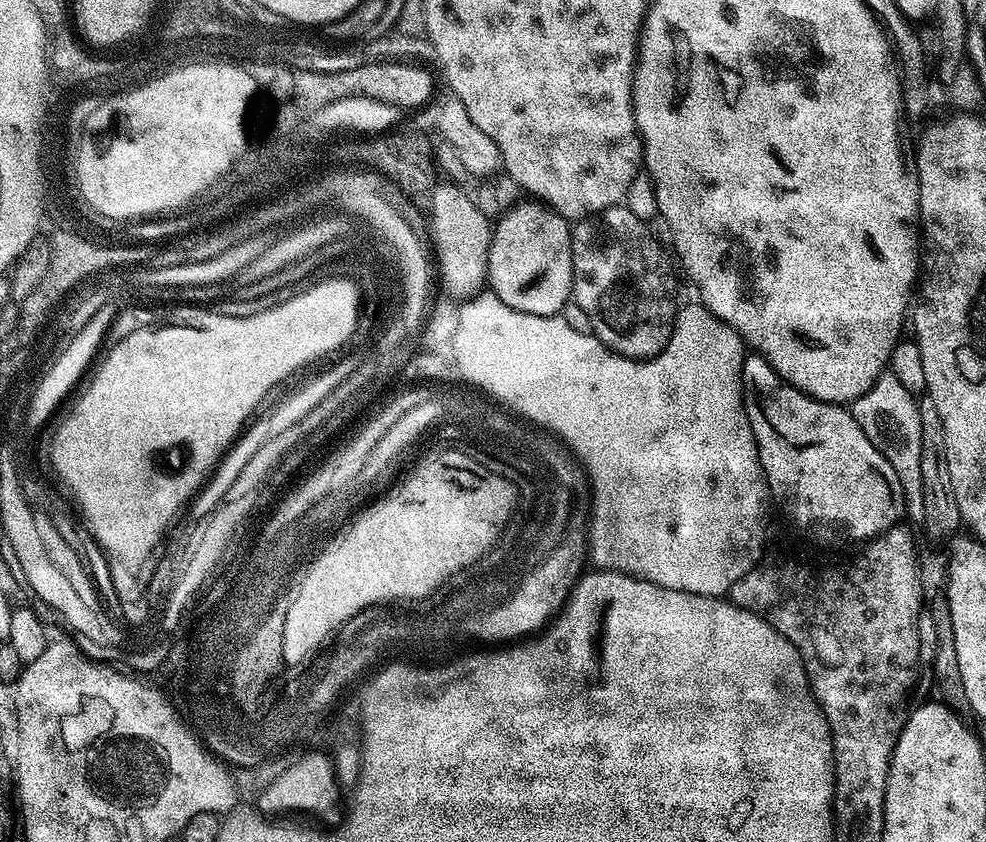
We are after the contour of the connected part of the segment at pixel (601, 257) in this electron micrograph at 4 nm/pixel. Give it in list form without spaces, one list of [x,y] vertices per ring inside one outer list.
[[[618,203],[604,212],[577,220],[571,225],[572,230],[572,295],[571,299],[590,318],[592,335],[597,336],[619,356],[629,356],[632,360],[644,360],[656,356],[670,342],[672,325],[676,323],[676,270],[677,265],[669,249],[659,244],[652,237],[649,225]]]

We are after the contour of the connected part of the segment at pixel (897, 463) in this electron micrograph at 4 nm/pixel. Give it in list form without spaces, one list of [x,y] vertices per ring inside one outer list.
[[[886,370],[850,405],[854,422],[862,426],[862,434],[874,442],[877,450],[884,455],[886,462],[894,466],[898,482],[902,482],[904,514],[910,521],[923,522],[926,518],[926,494],[922,490],[922,418],[918,418],[918,400],[890,370]]]

